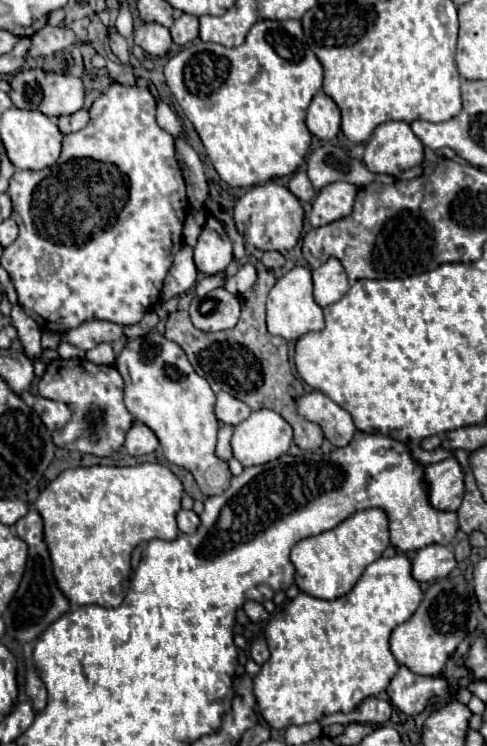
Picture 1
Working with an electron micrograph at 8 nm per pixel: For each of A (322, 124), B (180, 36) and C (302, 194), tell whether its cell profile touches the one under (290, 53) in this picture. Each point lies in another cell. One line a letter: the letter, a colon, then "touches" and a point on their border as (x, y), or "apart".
A: touches (306, 111)
B: touches (188, 43)
C: touches (296, 171)

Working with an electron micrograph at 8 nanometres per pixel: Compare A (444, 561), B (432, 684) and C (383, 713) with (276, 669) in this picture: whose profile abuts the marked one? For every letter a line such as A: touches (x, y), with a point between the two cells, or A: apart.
A: touches (410, 571)
B: touches (392, 678)
C: touches (349, 710)

